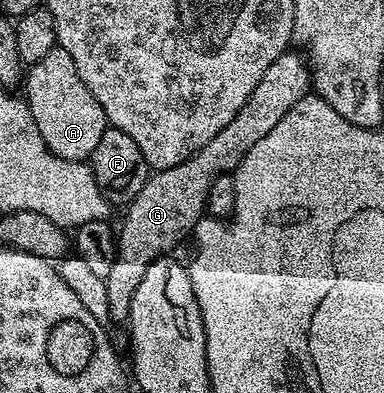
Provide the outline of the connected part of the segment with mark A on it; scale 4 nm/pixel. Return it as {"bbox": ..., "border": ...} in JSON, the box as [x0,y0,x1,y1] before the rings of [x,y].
{"bbox":[26,44,110,160],"border":[[[57,44],[42,60],[31,63],[26,70],[27,86],[26,101],[46,148],[50,148],[54,156],[62,156],[62,160],[91,159],[98,140],[102,140],[102,132],[109,130],[110,123],[102,112],[102,104],[94,100],[90,88],[86,88],[82,76],[78,76],[70,52]]]}

